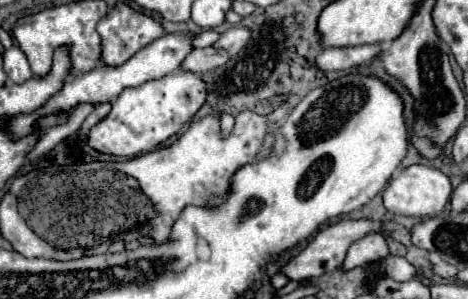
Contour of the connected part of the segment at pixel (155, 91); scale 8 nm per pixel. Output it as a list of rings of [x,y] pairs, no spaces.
[[[177,70],[159,80],[149,80],[137,88],[125,88],[113,102],[113,110],[107,118],[89,130],[89,146],[101,154],[113,154],[121,158],[133,158],[149,152],[169,136],[177,134],[183,124],[201,108],[205,102],[205,84],[193,72]]]

